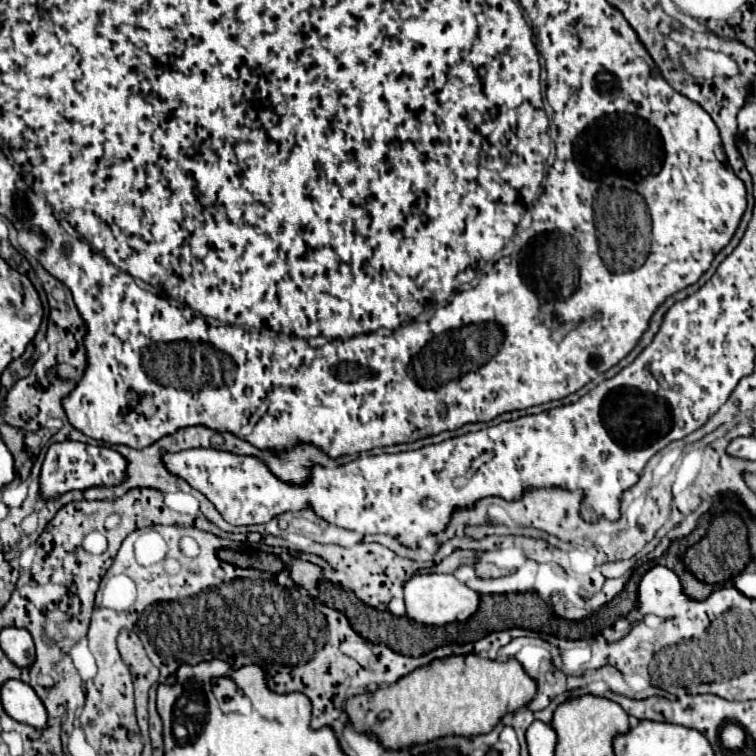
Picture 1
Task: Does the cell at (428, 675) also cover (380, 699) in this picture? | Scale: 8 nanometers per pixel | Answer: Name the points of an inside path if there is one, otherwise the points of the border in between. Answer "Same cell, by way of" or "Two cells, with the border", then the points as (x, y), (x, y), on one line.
Same cell, by way of (404, 685)

